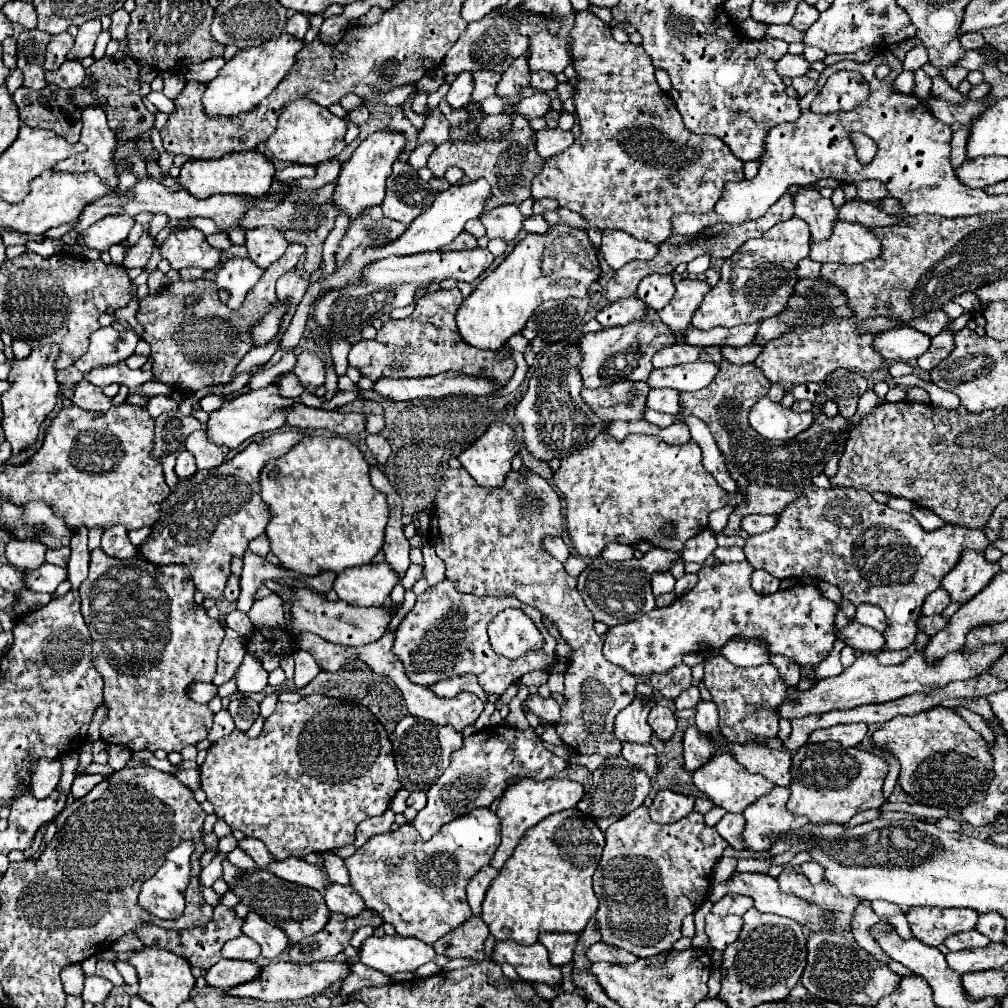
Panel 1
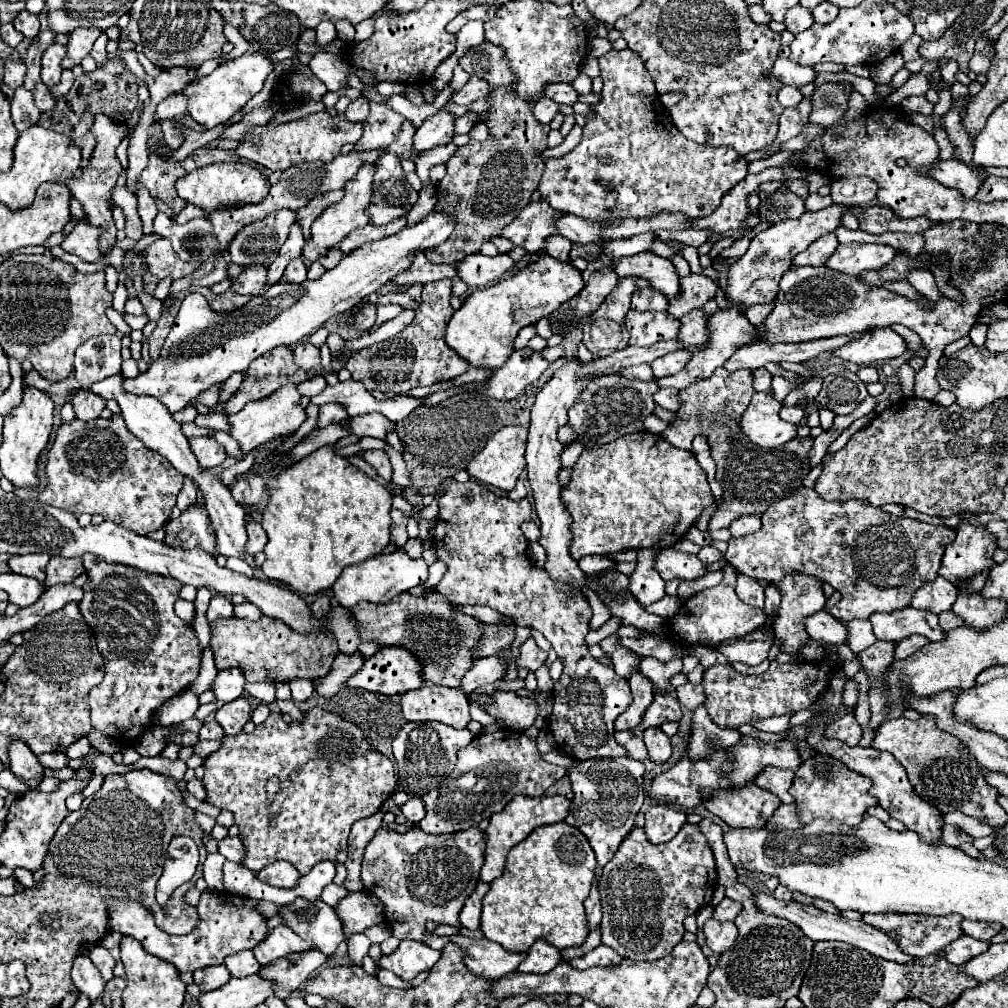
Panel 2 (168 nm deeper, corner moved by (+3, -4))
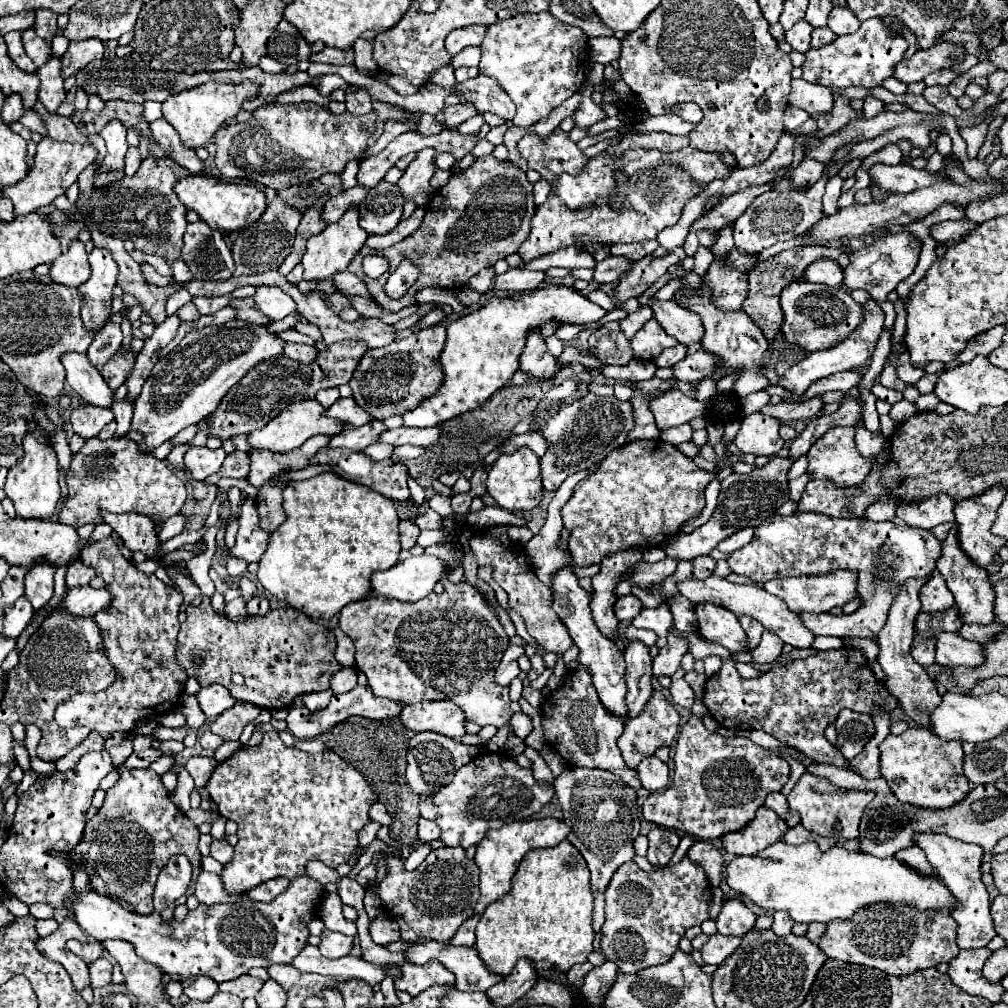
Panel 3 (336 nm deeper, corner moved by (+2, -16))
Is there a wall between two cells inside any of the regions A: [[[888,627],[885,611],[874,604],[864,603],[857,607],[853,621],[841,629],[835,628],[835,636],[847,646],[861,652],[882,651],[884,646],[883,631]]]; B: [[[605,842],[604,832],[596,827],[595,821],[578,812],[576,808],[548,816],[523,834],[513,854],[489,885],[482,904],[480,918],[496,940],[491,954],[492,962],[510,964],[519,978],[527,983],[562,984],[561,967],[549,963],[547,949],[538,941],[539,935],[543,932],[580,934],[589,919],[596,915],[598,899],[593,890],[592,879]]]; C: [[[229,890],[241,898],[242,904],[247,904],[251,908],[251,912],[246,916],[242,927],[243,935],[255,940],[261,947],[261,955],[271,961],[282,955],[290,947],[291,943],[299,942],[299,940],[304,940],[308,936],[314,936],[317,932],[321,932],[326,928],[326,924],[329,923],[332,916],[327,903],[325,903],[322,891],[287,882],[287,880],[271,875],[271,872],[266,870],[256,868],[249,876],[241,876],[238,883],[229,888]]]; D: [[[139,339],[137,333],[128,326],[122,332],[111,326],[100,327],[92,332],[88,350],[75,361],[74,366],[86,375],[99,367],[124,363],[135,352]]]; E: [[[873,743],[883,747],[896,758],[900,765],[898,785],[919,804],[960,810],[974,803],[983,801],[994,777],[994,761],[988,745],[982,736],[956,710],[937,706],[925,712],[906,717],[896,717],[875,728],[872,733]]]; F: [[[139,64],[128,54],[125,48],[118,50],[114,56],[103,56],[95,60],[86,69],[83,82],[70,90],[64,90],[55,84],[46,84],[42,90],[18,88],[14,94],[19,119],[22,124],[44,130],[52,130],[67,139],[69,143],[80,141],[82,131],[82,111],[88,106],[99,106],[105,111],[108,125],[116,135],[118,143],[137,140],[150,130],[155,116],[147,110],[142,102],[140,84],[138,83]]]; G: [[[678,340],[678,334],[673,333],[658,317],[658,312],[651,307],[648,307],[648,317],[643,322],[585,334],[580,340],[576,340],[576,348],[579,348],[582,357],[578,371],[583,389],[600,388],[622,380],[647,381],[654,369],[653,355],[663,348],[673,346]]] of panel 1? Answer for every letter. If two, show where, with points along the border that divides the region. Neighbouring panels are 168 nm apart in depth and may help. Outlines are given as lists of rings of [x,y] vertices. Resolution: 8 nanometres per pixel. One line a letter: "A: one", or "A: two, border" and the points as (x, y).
A: two, border (853, 621), (869, 625), (881, 632)
B: two, border (496, 941), (513, 939), (524, 944), (538, 941)
C: two, border (251, 911), (280, 927), (292, 942)
D: one
E: one
F: one
G: one

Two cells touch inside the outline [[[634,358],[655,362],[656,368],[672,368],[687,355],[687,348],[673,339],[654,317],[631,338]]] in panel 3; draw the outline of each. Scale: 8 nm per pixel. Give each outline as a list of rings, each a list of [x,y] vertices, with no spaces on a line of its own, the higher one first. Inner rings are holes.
[[[654,317],[635,333],[630,343],[634,358],[646,361],[656,360],[666,348],[672,348],[678,344],[677,340],[669,336]]]
[[[676,344],[675,347],[666,348],[661,355],[657,356],[655,362],[656,368],[672,368],[677,362],[683,360],[687,355],[687,348],[684,344]]]

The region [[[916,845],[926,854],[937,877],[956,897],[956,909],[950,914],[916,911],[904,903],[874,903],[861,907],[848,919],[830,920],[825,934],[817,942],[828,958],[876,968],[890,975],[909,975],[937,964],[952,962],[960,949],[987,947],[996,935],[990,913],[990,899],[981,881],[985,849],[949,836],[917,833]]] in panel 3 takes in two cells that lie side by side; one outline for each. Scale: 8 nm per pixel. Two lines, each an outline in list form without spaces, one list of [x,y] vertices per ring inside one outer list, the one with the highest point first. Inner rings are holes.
[[[917,833],[916,845],[926,854],[937,877],[945,883],[947,889],[956,897],[956,909],[950,914],[957,921],[956,942],[959,949],[975,950],[987,947],[996,935],[994,920],[990,913],[990,899],[986,885],[981,881],[983,856],[985,849],[978,844],[961,842],[949,836]]]
[[[874,903],[861,907],[848,919],[830,920],[825,934],[817,942],[828,958],[876,968],[890,975],[909,975],[919,970],[934,968],[937,964],[952,962],[959,955],[956,942],[958,925],[951,915],[932,911],[916,911],[904,903]]]

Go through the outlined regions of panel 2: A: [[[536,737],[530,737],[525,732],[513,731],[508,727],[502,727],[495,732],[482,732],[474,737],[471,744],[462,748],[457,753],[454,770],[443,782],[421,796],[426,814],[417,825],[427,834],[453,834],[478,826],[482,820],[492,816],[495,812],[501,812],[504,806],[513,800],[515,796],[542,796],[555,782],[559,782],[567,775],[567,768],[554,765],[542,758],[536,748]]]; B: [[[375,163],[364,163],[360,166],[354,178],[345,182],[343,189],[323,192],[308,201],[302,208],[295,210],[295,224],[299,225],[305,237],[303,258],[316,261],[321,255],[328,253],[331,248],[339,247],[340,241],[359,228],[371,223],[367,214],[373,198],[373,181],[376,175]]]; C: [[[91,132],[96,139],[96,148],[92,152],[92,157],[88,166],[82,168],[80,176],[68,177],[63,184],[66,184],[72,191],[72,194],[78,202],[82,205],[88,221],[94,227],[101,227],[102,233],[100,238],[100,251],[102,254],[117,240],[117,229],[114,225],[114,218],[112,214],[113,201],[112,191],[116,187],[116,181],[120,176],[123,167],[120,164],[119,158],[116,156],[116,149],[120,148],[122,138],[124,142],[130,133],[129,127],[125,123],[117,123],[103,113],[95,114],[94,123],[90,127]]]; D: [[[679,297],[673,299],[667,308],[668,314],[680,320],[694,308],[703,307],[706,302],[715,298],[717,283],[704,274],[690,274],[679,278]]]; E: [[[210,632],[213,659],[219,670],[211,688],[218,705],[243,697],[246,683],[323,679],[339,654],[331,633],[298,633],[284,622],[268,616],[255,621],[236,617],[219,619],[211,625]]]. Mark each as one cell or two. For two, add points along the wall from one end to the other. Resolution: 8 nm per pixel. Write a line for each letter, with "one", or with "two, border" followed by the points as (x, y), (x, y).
A: one
B: two, border (343, 188), (343, 195), (335, 202), (330, 203), (310, 225), (310, 236), (305, 243)
C: one
D: one
E: two, border (219, 670), (227, 667), (238, 667), (244, 673), (244, 679), (247, 682)

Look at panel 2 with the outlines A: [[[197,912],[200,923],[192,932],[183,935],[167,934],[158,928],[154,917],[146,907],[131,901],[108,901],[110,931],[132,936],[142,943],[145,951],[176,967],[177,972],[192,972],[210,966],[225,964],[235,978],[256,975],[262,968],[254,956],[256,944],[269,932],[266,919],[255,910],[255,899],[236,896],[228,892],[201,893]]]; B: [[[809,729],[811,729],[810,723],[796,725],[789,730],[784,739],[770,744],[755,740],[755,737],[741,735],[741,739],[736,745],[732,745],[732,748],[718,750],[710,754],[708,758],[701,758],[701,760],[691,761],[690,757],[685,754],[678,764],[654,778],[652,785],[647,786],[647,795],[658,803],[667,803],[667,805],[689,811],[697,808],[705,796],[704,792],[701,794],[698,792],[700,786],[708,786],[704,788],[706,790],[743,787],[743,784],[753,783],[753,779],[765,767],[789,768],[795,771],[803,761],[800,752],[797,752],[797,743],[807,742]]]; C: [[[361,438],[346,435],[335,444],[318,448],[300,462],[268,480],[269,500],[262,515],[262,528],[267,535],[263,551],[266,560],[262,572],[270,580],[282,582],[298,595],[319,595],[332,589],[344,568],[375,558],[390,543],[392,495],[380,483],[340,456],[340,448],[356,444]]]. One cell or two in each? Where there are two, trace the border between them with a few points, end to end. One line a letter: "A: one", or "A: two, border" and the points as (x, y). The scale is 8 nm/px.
A: two, border (252, 949), (247, 948), (229, 954), (223, 960), (223, 963)
B: one
C: one

